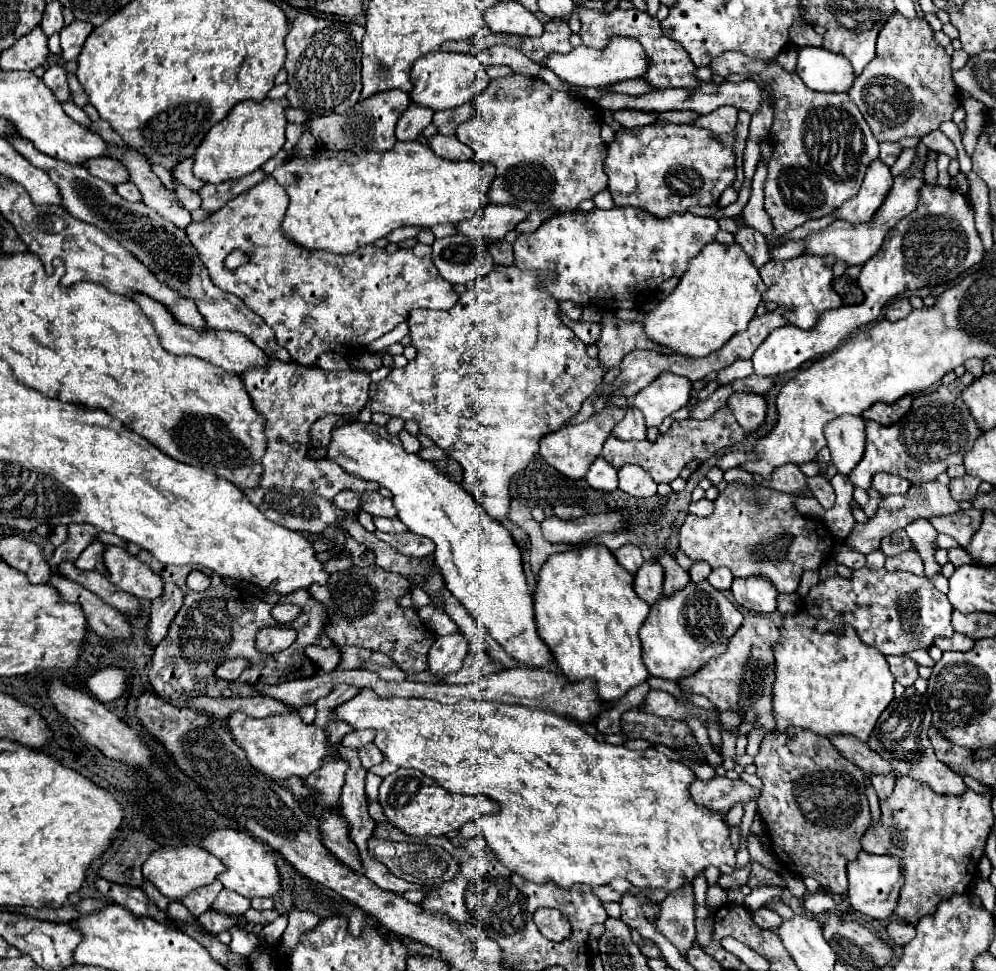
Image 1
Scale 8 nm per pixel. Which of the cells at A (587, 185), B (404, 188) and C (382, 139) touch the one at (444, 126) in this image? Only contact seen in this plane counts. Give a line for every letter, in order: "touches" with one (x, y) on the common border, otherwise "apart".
A: touches (471, 118)
B: apart
C: apart

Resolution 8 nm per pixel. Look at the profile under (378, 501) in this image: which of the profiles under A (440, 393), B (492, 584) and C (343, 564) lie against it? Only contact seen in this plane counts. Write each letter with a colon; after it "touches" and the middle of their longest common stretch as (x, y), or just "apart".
A: apart
B: touches (394, 507)
C: apart

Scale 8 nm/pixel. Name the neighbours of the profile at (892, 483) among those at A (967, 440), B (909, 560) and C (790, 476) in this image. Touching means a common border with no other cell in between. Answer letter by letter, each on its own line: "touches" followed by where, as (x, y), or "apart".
A: touches (890, 473)
B: apart
C: apart

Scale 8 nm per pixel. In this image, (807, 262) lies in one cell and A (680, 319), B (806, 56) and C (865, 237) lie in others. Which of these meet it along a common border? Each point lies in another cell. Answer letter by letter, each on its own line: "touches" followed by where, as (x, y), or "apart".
A: touches (763, 283)
B: apart
C: touches (822, 255)

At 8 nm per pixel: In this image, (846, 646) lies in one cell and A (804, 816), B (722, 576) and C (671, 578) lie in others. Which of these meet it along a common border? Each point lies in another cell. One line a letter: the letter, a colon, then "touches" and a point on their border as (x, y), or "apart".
A: touches (802, 728)
B: apart
C: apart

